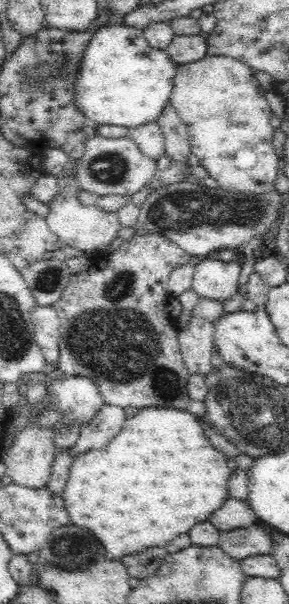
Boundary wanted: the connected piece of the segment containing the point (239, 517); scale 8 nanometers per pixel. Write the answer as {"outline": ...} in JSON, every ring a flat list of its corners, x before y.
{"outline":[[228,498,225,503,211,514,208,519,215,529,221,531,231,531,237,528,248,528,256,525,259,518,249,506,247,501]]}

